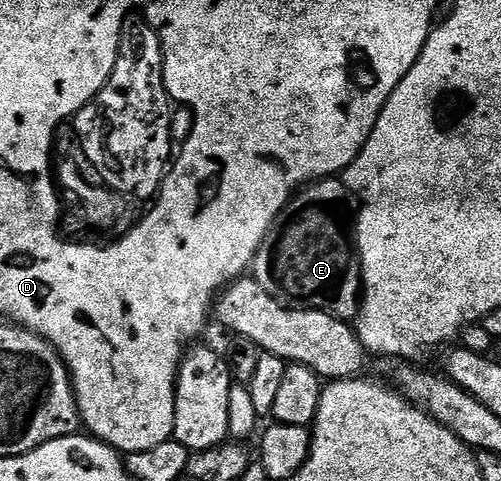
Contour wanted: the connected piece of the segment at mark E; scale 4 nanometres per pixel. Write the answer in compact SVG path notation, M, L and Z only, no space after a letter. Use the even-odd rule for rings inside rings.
M331 176L321 179L297 191L294 197L290 199L290 205L274 219L273 226L271 226L270 231L264 236L264 240L258 249L258 254L254 258L252 277L258 281L260 288L264 288L264 292L268 292L268 296L272 296L284 306L304 310L323 310L325 314L331 314L343 320L353 319L356 314L356 295L362 288L362 272L358 264L356 235L354 233L355 218L356 210L352 205L352 195L350 191L347 190L345 181L339 180L337 177Z

